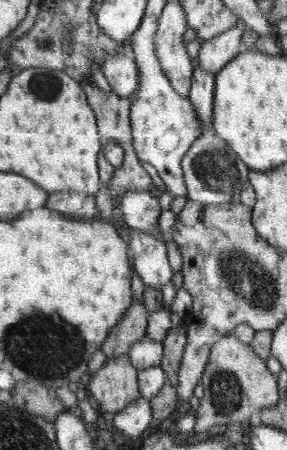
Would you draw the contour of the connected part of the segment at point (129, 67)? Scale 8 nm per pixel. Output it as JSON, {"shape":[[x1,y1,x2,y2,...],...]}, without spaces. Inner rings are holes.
{"shape":[[123,52,108,56,102,72,112,91,119,96,133,98,140,87,139,65]]}

